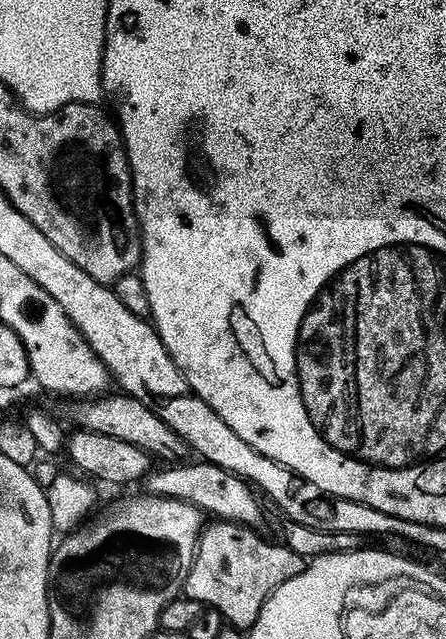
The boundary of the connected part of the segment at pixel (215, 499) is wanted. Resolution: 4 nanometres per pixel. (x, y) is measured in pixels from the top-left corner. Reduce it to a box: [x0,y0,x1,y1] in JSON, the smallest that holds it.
[144,460,262,527]

